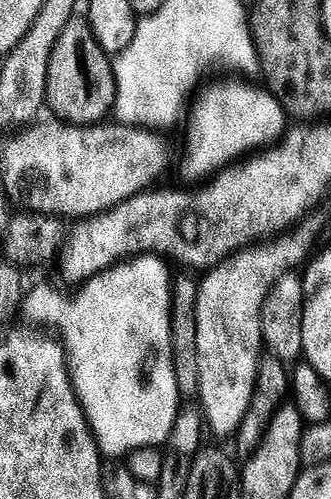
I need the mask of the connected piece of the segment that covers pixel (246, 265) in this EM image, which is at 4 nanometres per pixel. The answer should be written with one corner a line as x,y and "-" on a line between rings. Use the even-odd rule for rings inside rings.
281,235
241,250
213,267
201,281
196,353
197,360
200,358
198,396
202,398
200,402
209,429
220,436
235,437
243,429
253,402
266,344
264,306
272,286
288,273
297,271
298,266
303,267
311,255
307,242
294,235

